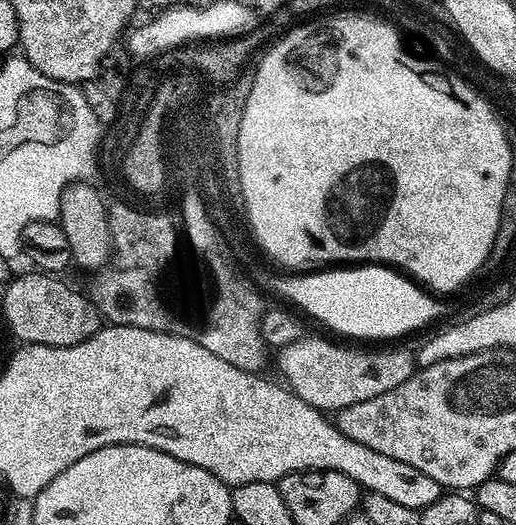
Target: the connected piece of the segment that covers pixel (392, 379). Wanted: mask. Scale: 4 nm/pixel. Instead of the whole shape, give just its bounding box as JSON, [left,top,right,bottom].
[276,335,415,411]

